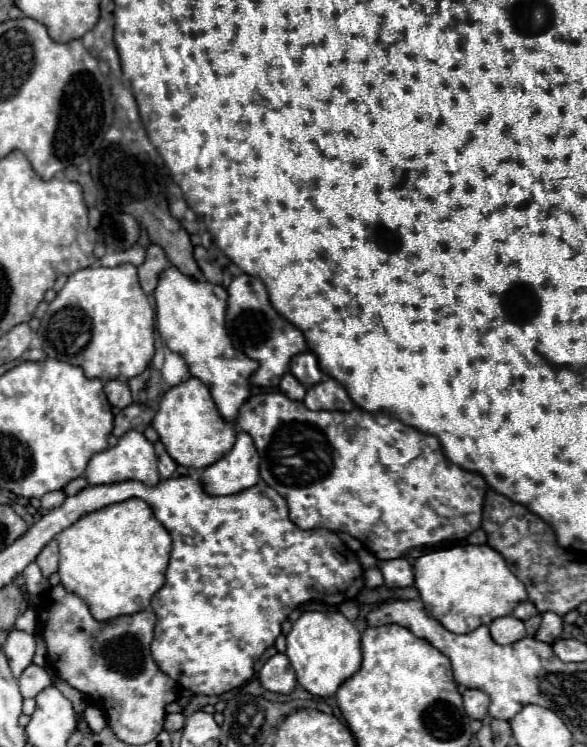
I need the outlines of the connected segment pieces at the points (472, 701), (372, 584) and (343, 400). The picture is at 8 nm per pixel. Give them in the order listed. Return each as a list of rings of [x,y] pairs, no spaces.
[[[467,690],[467,692],[463,694],[463,706],[465,706],[465,712],[467,712],[471,718],[481,720],[481,718],[487,714],[489,698],[487,698],[487,694],[483,694],[481,690]]]
[[[369,568],[365,570],[365,586],[367,588],[377,588],[383,584],[383,574],[379,568]]]
[[[325,378],[323,382],[311,386],[305,394],[303,404],[309,410],[341,410],[349,412],[355,408],[345,388],[335,378]]]

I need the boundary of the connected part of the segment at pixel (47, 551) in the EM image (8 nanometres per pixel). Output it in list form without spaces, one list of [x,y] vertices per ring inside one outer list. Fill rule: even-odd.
[[[53,538],[35,558],[35,562],[39,564],[43,576],[49,576],[53,572],[57,572],[57,560],[59,560],[59,552],[57,552],[57,540]]]

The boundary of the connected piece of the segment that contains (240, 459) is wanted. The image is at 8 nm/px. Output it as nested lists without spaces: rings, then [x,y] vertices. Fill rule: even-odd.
[[[247,432],[237,434],[235,446],[201,474],[209,494],[237,494],[259,482],[259,454]]]

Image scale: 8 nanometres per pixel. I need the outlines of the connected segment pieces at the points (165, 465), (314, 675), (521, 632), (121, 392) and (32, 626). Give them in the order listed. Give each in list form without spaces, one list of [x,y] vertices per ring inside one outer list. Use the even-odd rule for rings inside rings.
[[[159,440],[155,442],[155,454],[157,454],[157,458],[159,458],[159,474],[161,474],[161,478],[171,478],[171,476],[175,474],[177,464],[175,464],[175,460],[165,452],[165,448],[163,448],[163,444],[161,444]]]
[[[337,610],[331,612],[303,612],[287,634],[287,656],[295,670],[297,682],[315,696],[333,696],[343,678],[359,670],[361,662],[361,634]]]
[[[513,616],[497,618],[495,622],[491,622],[489,630],[491,630],[491,636],[495,638],[495,642],[499,642],[499,644],[513,644],[527,636],[523,622]]]
[[[117,378],[105,382],[105,394],[107,394],[109,402],[113,406],[119,406],[119,408],[125,408],[125,406],[129,406],[133,402],[129,386],[123,380],[117,380]]]
[[[27,610],[23,616],[19,616],[15,628],[37,632],[37,614],[35,614],[35,610]]]

